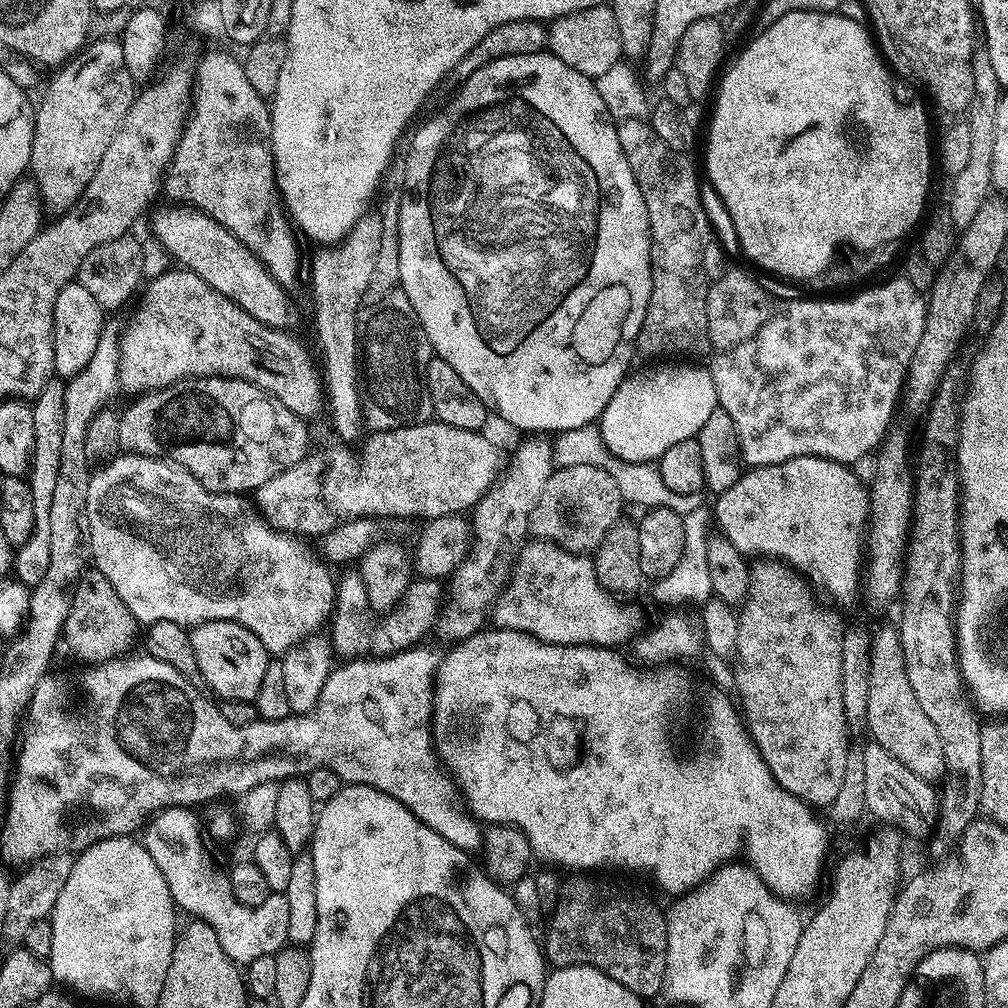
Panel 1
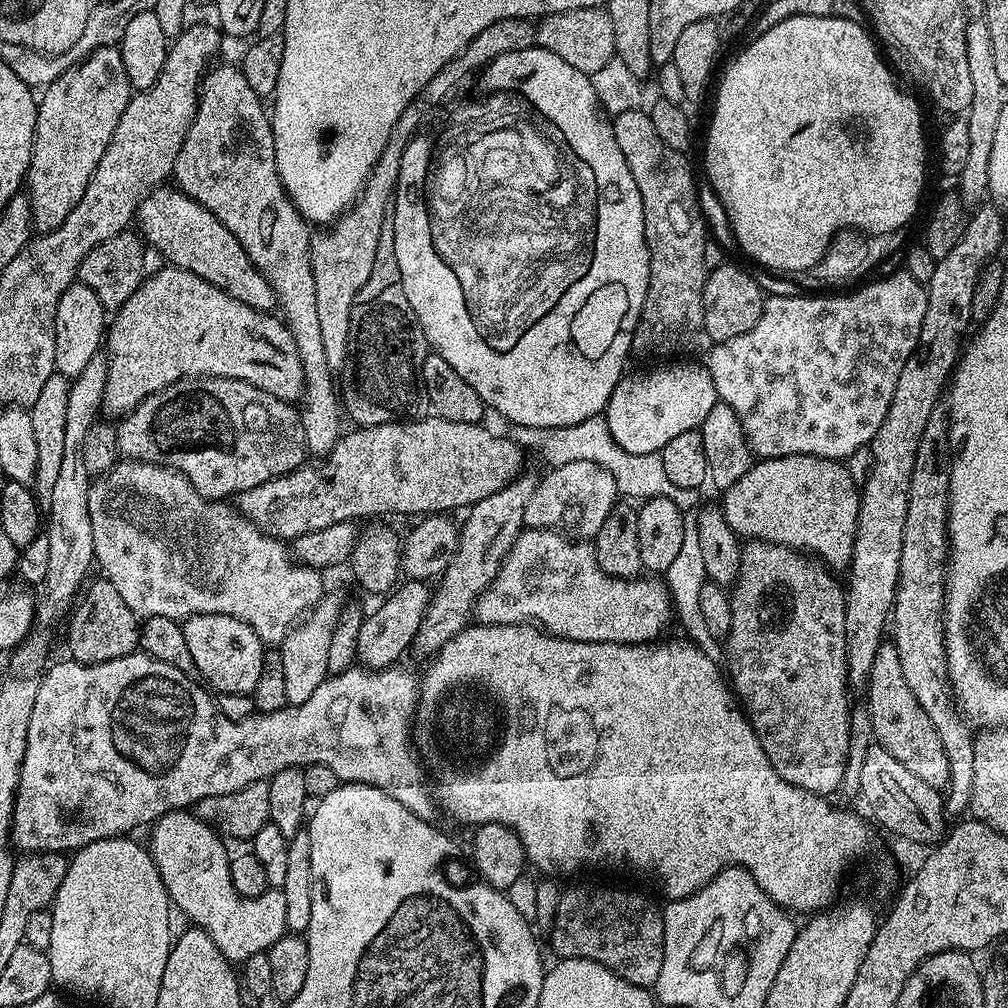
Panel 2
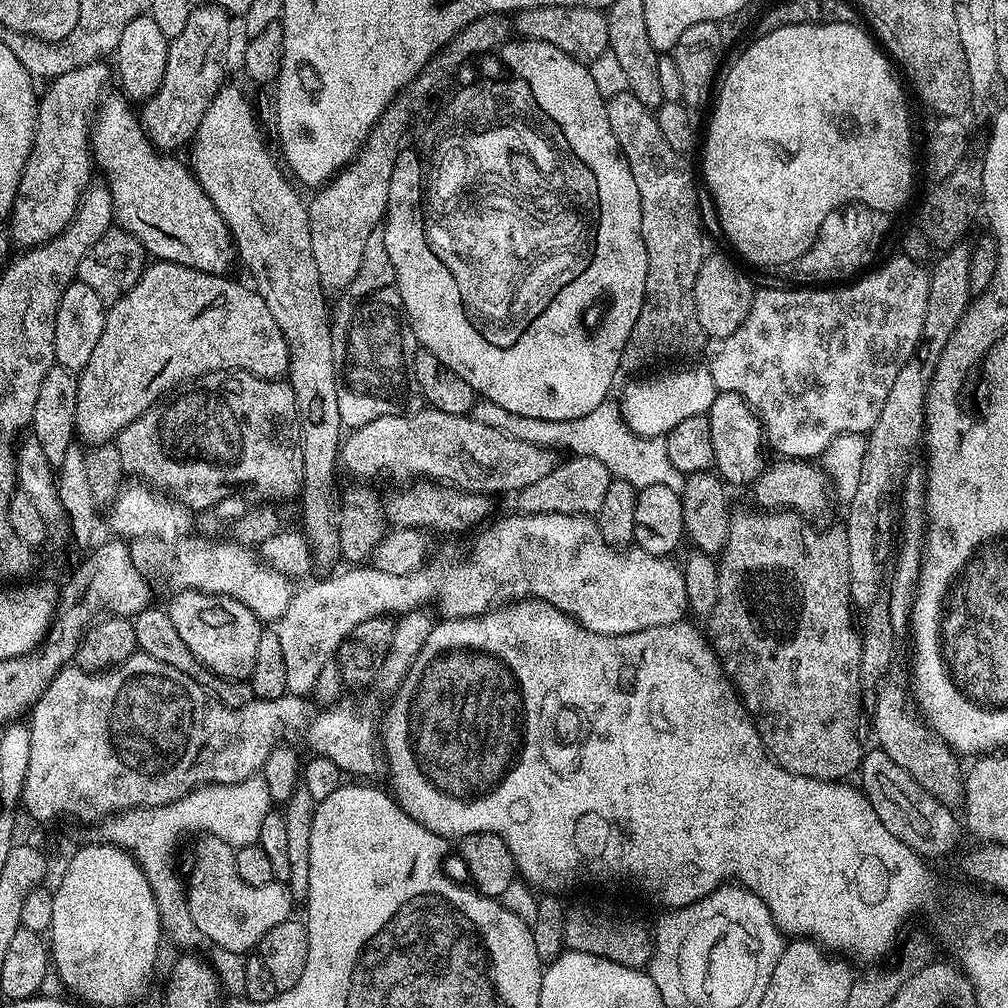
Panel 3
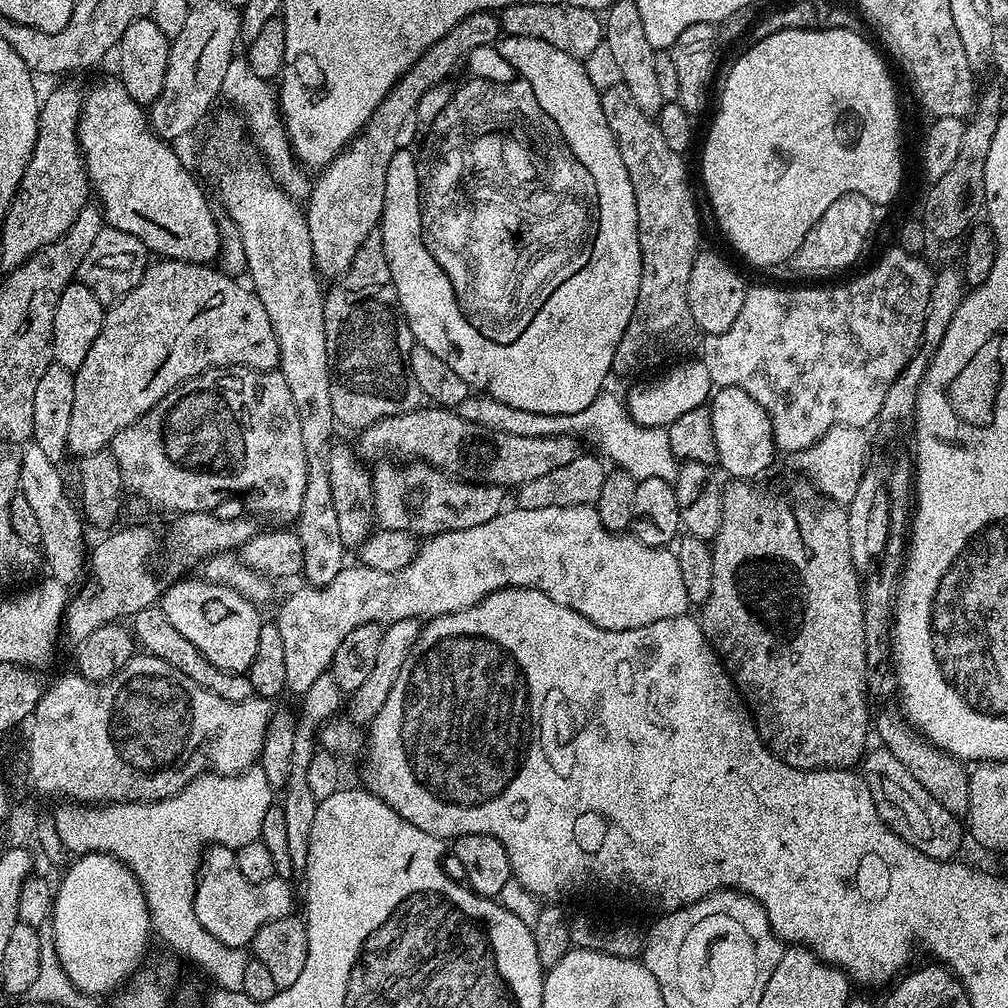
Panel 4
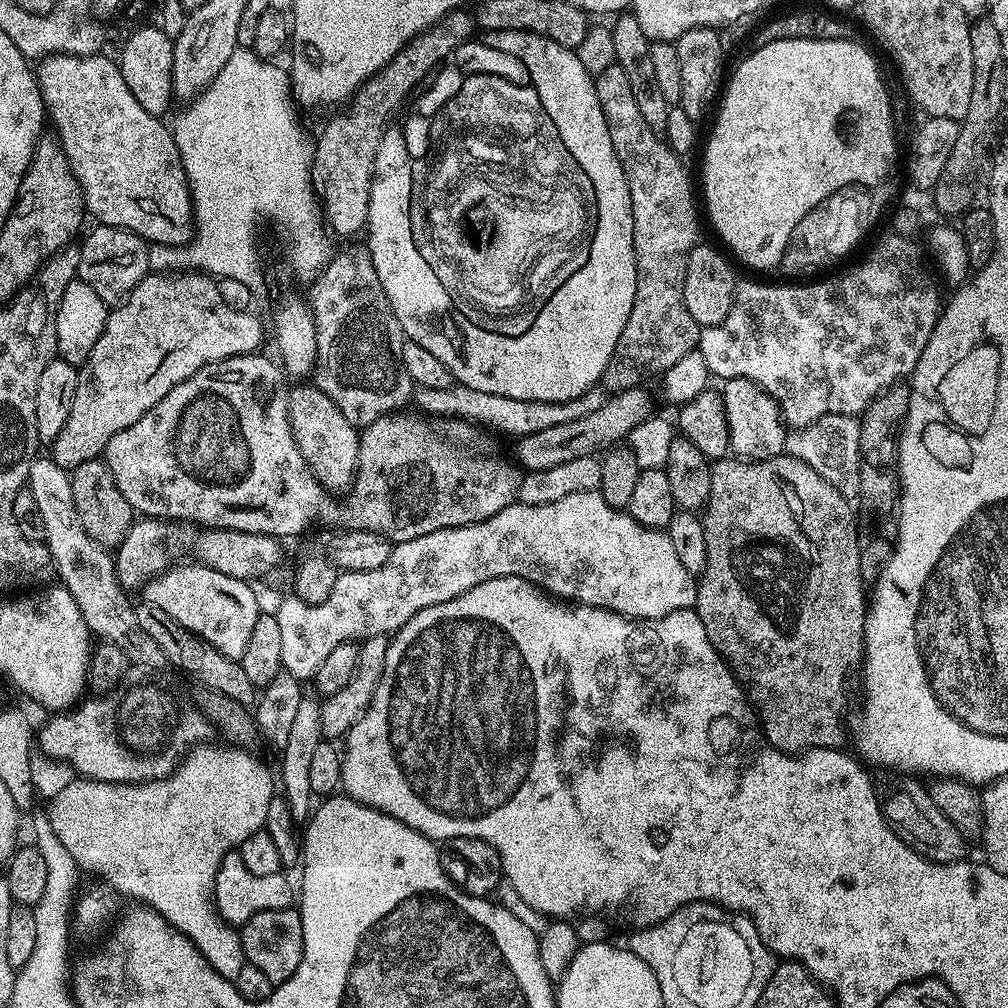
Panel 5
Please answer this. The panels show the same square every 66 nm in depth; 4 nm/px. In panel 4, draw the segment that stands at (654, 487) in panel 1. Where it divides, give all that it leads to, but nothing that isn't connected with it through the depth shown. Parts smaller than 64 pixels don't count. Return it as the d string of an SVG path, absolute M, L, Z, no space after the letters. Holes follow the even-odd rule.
M605 390L595 396L594 402L577 416L558 415L556 424L560 428L548 428L548 436L567 435L575 431L574 424L579 423L582 431L592 437L598 449L610 462L621 471L629 473L636 480L646 478L662 478L663 481L674 482L678 472L678 459L670 448L667 427L642 427L632 421L627 412L627 405L611 392Z

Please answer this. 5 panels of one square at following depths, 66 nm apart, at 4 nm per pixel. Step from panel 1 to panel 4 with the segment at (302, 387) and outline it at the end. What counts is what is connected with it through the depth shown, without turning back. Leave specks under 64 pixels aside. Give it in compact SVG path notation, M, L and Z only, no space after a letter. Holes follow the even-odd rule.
M160 258L149 263L130 294L105 311L102 330L86 353L86 362L74 372L74 410L66 437L73 457L105 451L119 432L142 418L162 397L210 368L255 368L257 372L279 369L280 347L266 306L251 287L243 288L232 280L216 266Z

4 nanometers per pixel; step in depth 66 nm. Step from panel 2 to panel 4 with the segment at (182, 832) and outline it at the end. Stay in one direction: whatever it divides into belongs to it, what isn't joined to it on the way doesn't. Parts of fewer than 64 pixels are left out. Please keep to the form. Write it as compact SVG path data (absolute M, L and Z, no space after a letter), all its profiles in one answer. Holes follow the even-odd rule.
M213 844L200 861L194 894L194 914L198 914L202 928L210 930L210 934L214 934L218 942L247 949L254 934L258 934L258 930L266 926L266 922L274 922L293 911L292 886L289 881L279 878L257 884L246 882L246 878L242 878L242 870L238 870L235 851L221 844Z

